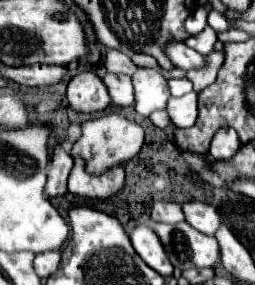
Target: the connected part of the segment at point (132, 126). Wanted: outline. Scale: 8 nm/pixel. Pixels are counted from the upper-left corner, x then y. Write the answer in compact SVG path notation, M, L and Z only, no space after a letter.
M105 114L101 118L83 122L83 134L81 138L75 142L71 154L73 156L81 156L85 160L85 166L89 172L101 172L107 170L109 166L121 164L131 160L133 156L139 154L141 146L145 142L145 130L141 124L137 124L135 120L125 118L123 114Z

